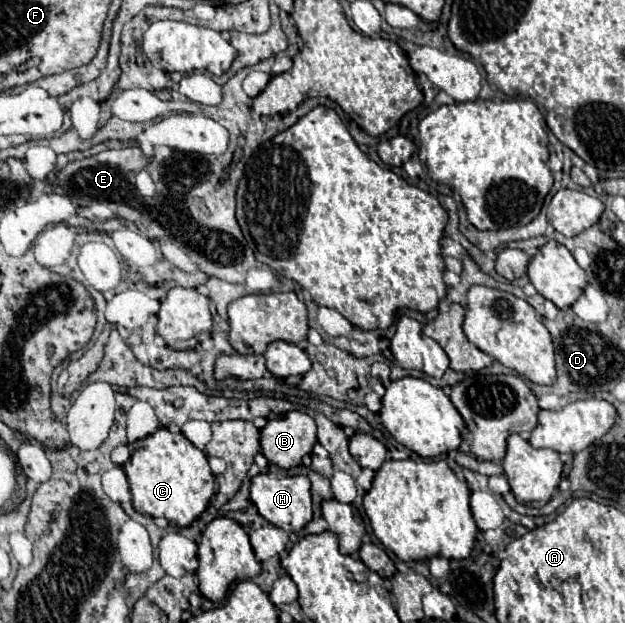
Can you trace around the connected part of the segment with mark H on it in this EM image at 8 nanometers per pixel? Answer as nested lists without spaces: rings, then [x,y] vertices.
[[[258,474],[250,484],[250,498],[258,512],[274,526],[286,532],[298,532],[312,520],[312,498],[310,498],[310,480],[306,476],[284,476],[276,478],[270,474]]]

